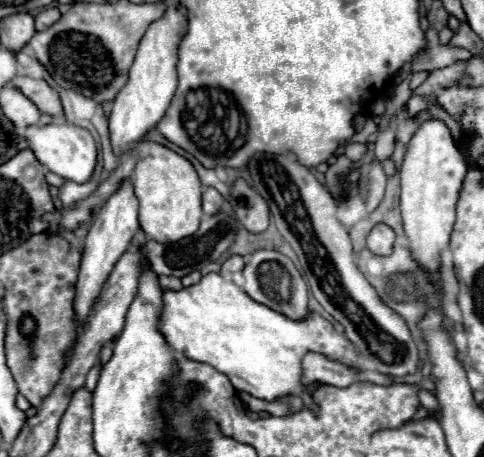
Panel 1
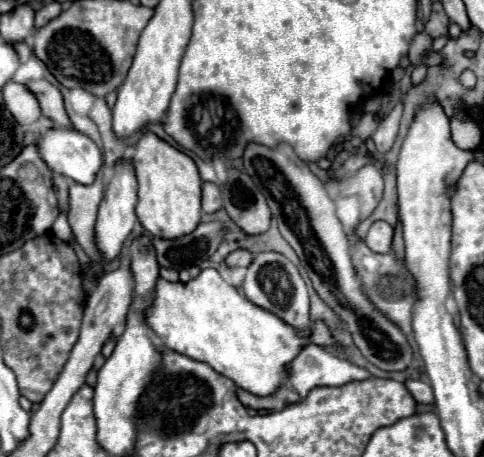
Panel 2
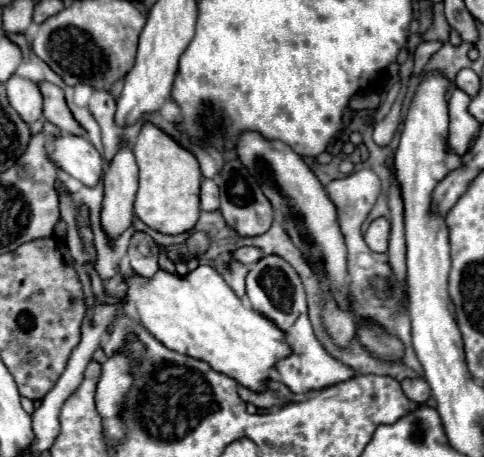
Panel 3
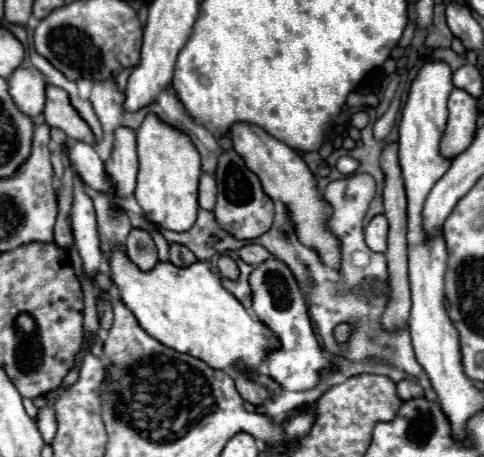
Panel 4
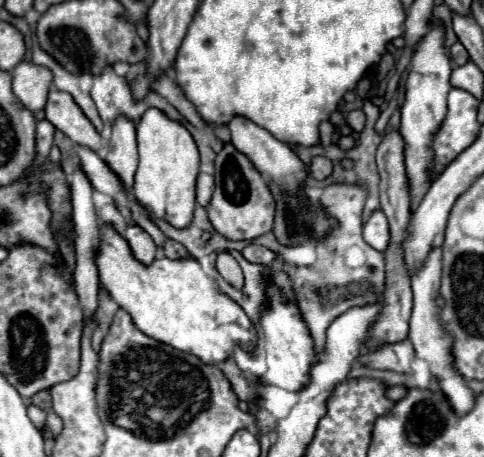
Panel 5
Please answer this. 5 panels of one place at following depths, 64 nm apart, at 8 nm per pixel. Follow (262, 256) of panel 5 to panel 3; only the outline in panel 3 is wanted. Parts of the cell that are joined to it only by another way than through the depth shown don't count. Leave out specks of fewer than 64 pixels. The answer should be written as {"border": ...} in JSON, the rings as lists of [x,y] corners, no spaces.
{"border":[[[244,246],[244,248],[238,248],[234,252],[234,258],[238,262],[242,262],[242,264],[254,264],[256,260],[260,260],[260,256],[264,256],[262,250],[260,248],[254,248],[254,246]]]}

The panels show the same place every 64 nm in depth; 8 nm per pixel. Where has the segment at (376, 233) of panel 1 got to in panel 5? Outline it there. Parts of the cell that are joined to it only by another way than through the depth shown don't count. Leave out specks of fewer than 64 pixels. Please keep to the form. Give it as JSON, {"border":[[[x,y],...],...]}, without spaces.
{"border":[[[376,210],[364,224],[364,240],[378,252],[384,252],[390,242],[390,228],[384,212]]]}

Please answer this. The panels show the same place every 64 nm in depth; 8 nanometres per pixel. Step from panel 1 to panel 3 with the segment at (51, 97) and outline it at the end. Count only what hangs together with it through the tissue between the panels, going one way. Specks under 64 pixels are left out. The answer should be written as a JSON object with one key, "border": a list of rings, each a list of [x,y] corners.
{"border":[[[40,82],[40,90],[44,96],[44,118],[52,124],[56,124],[62,134],[74,134],[74,136],[84,136],[84,128],[76,124],[66,100],[64,100],[64,90],[50,84],[50,82]]]}

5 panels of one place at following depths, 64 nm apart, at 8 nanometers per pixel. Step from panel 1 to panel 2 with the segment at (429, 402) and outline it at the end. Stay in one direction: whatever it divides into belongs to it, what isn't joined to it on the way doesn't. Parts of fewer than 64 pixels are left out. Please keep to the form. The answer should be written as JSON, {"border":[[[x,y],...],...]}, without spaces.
{"border":[[[406,380],[404,386],[408,388],[408,392],[412,394],[412,398],[414,398],[418,404],[430,404],[430,402],[434,402],[432,388],[430,388],[430,384],[426,384],[424,380]]]}

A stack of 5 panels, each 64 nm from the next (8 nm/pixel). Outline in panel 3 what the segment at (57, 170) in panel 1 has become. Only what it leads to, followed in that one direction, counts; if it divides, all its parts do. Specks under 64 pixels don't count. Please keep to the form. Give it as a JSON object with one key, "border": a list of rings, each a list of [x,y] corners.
{"border":[[[58,136],[50,158],[58,168],[86,186],[96,186],[100,180],[102,156],[84,136]]]}

